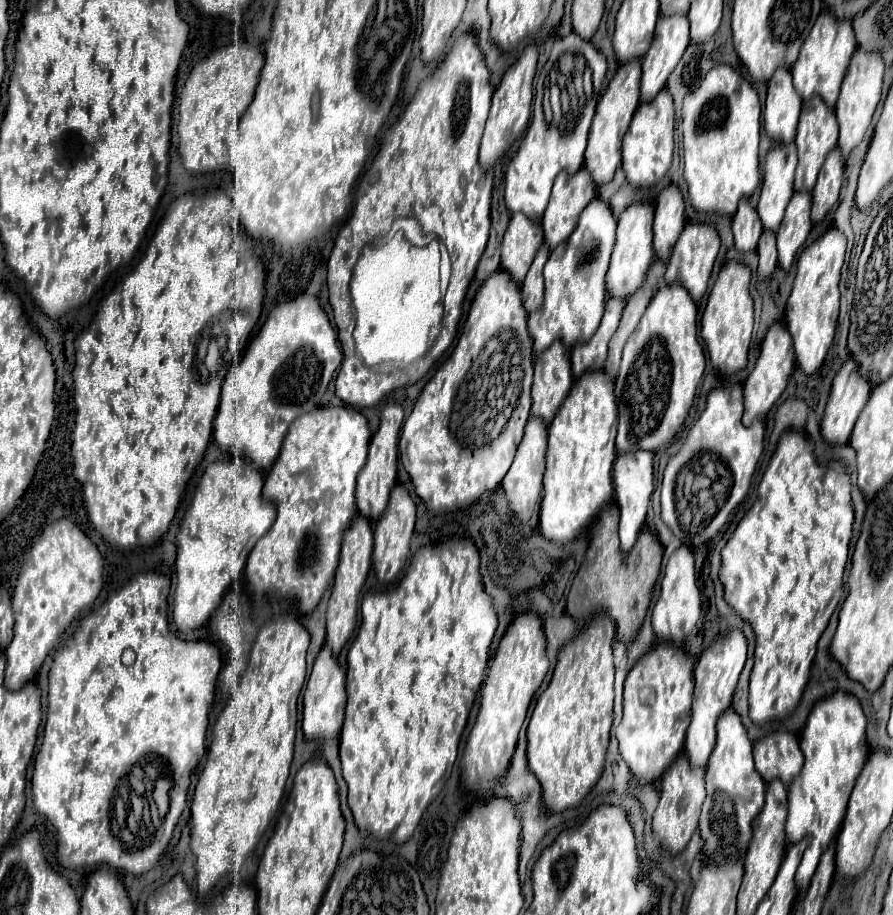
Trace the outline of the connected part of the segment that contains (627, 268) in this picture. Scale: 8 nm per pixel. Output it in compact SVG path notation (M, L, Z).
M633 201L617 219L617 243L611 255L611 265L607 271L607 293L613 297L631 297L643 283L645 271L649 269L649 265L655 259L653 253L653 233L651 233L651 225L653 225L653 205L649 203L639 203Z

